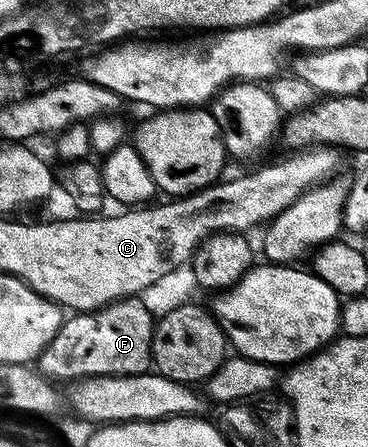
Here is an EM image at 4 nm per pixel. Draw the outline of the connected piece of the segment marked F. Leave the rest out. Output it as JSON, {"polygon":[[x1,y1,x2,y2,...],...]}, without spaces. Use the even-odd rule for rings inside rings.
{"polygon":[[124,300,89,317,89,334,76,342,68,354,68,374,75,380,99,380,105,376,147,375,154,362,151,312,136,300]]}

